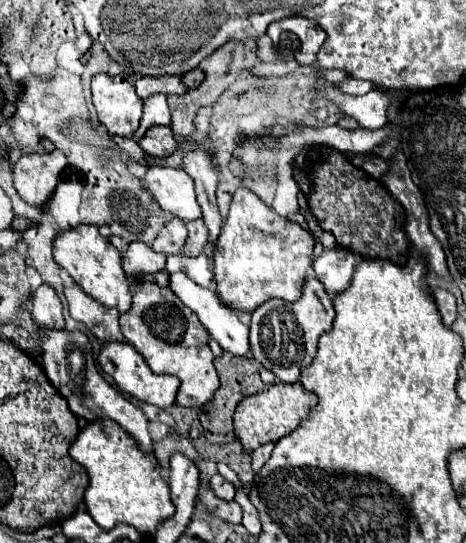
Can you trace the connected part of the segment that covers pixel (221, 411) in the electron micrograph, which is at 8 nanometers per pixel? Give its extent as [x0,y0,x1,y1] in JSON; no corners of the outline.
[199,353,265,445]

